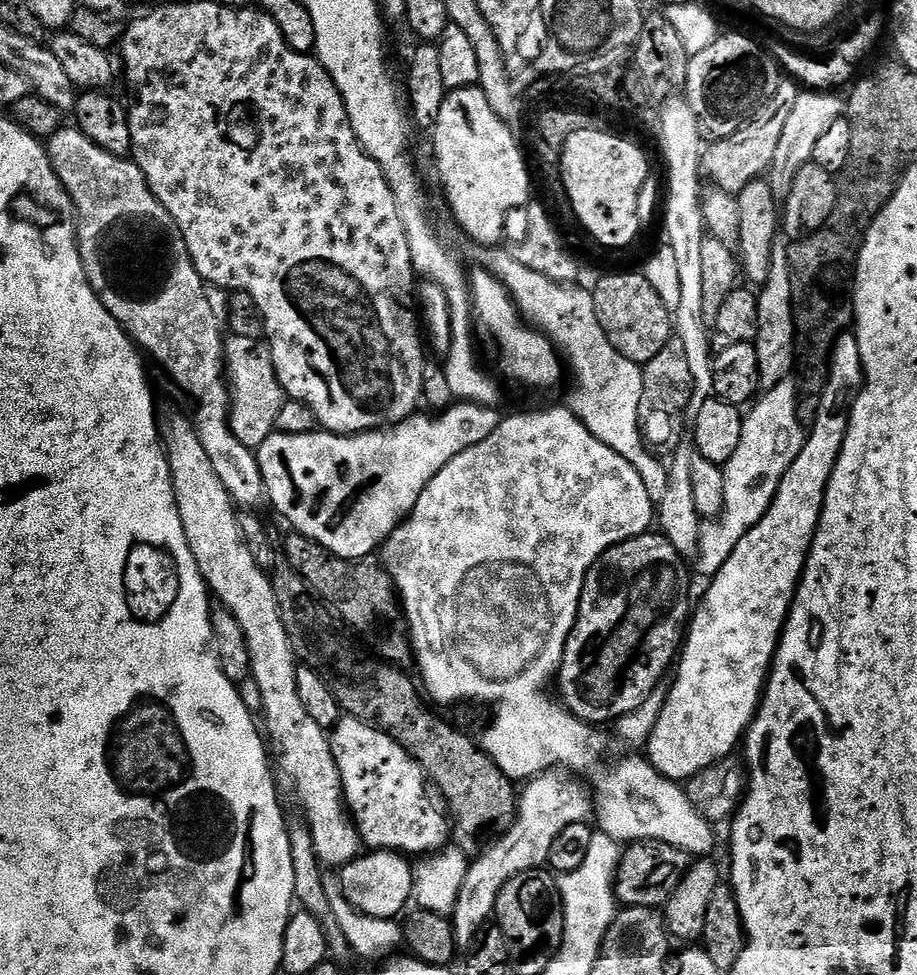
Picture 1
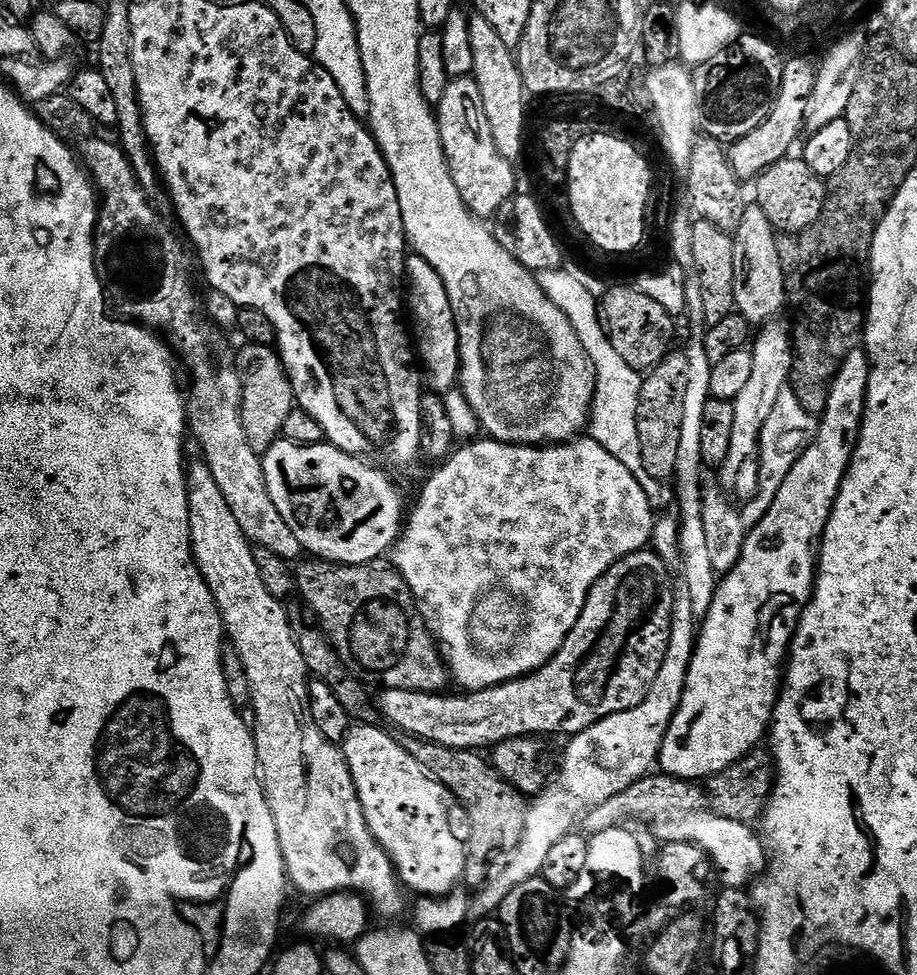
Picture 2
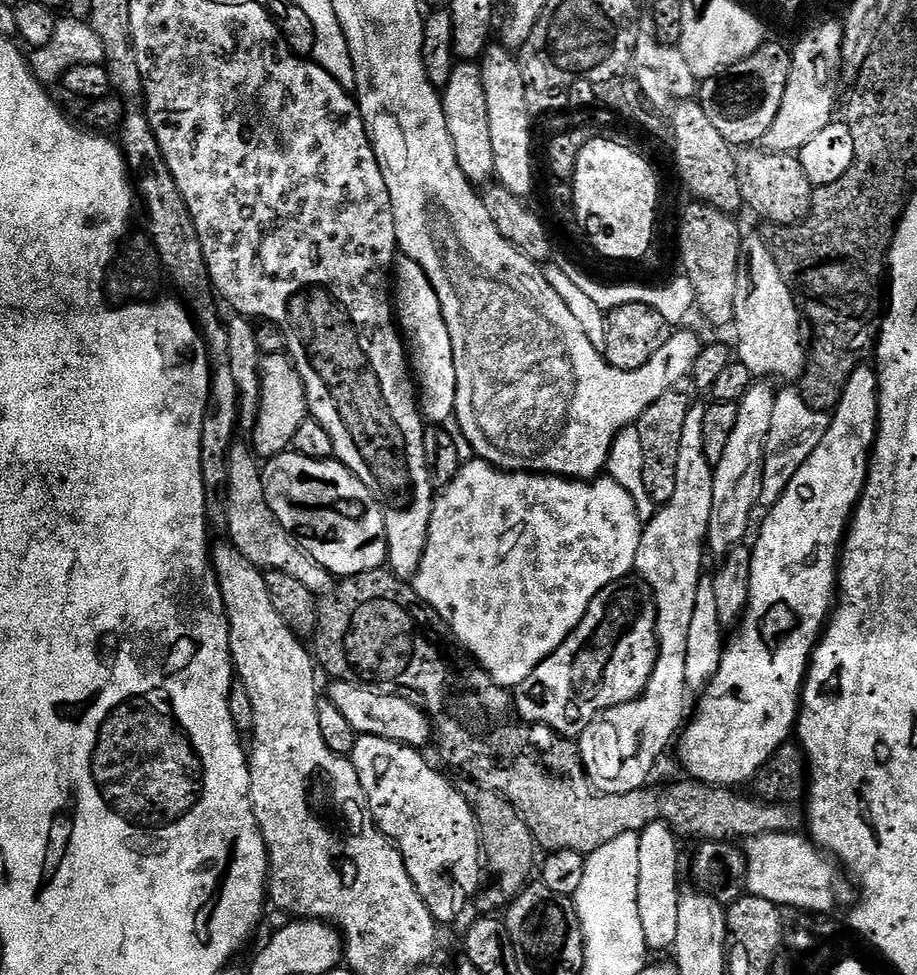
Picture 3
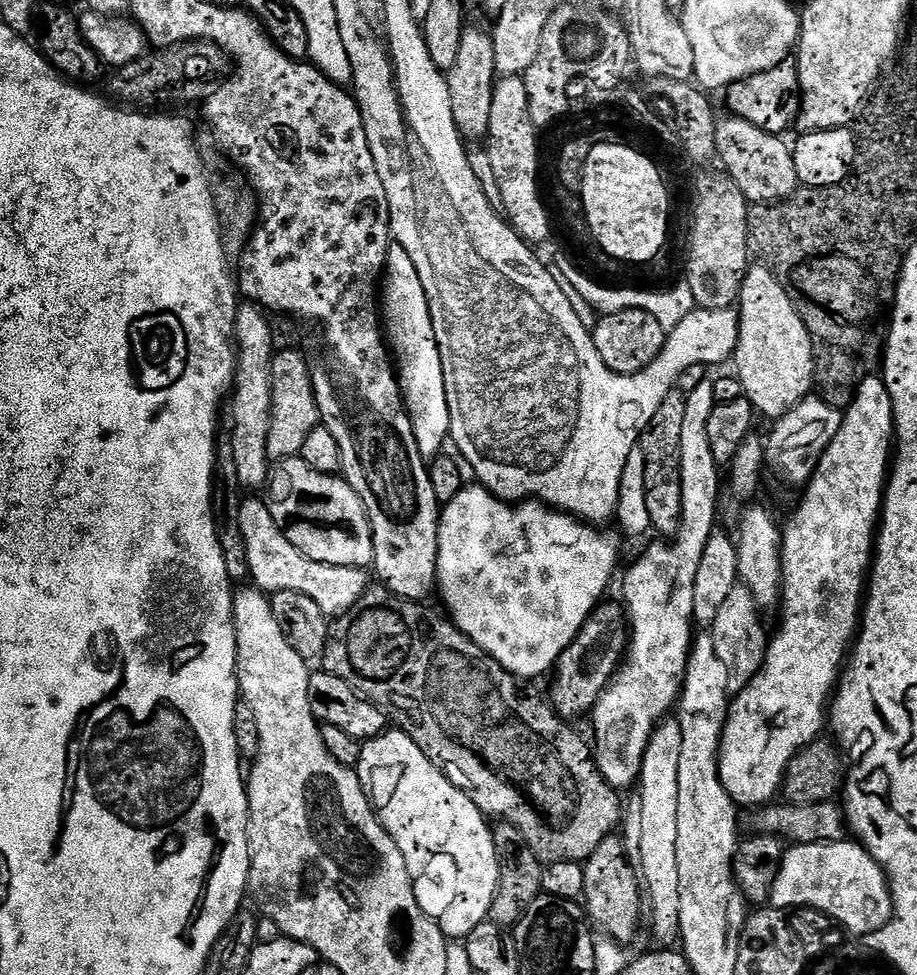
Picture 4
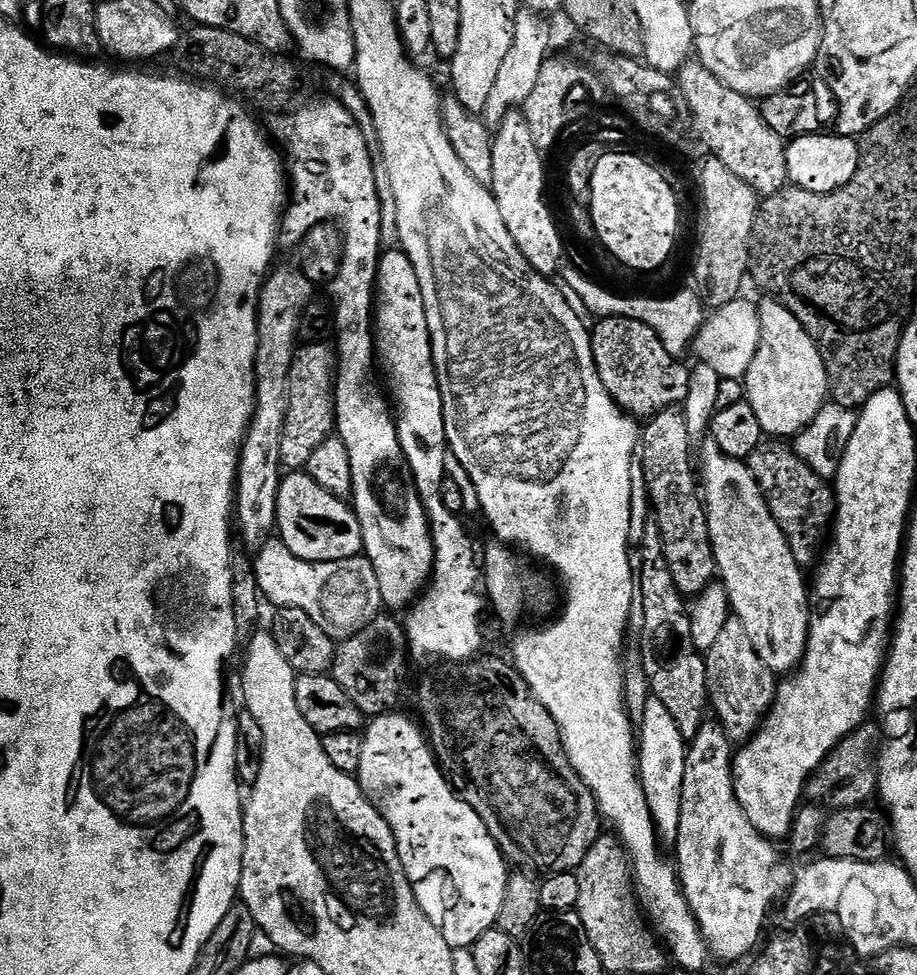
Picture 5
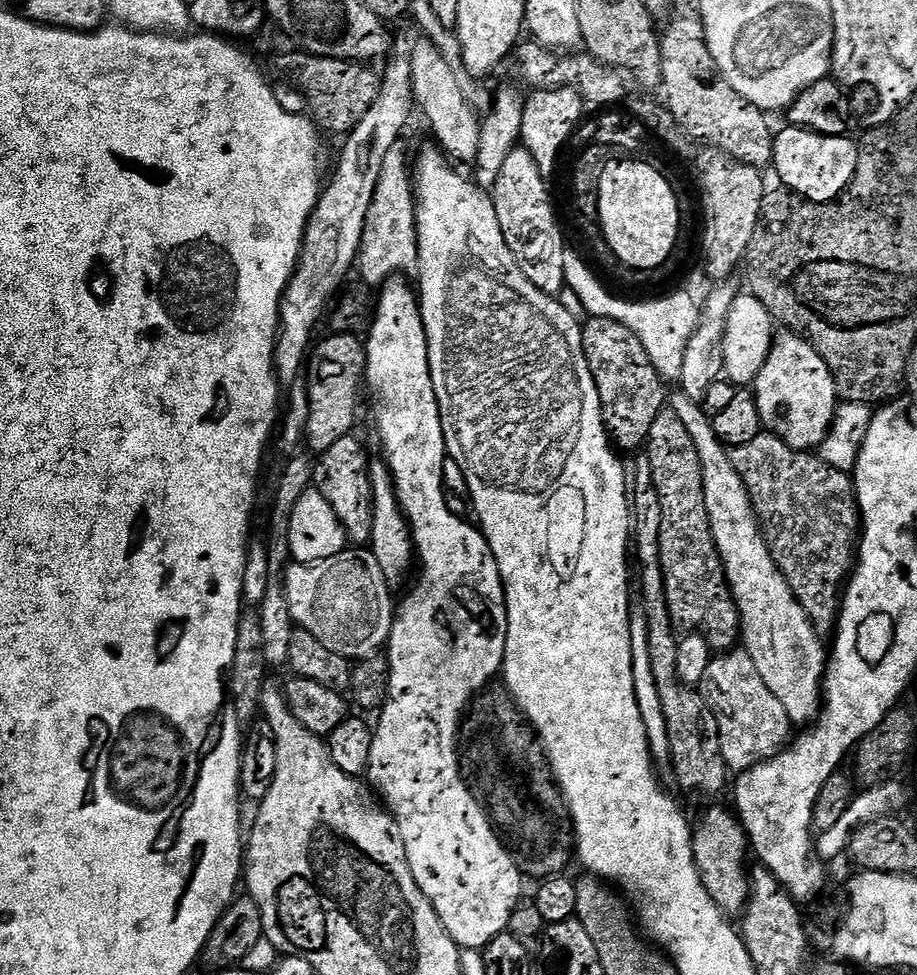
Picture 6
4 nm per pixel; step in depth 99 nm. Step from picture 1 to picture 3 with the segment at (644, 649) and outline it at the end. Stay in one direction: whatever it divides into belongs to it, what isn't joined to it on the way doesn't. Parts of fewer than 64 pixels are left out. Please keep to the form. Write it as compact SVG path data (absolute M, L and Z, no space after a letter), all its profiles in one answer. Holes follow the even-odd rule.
M635 575L626 576L622 580L616 580L610 586L606 586L602 590L598 590L598 594L594 598L594 602L590 602L590 606L586 610L586 614L582 618L582 622L578 622L578 626L566 638L566 642L562 642L562 646L558 646L558 650L554 650L552 656L547 656L537 668L530 674L530 678L526 678L521 684L517 684L514 689L514 712L521 721L530 724L544 724L548 728L554 729L559 736L569 738L579 738L585 730L606 710L610 710L614 706L622 706L631 700L637 700L646 690L646 686L650 682L650 678L654 674L654 666L656 665L656 654L658 645L656 643L656 599L652 596L652 587L644 580L637 578ZM332 680L329 685L326 699L346 717L346 722L350 722L350 726L354 726L360 736L377 736L417 750L424 750L427 744L433 743L434 721L429 713L412 701L401 696L375 692L373 688L364 688L354 682Z

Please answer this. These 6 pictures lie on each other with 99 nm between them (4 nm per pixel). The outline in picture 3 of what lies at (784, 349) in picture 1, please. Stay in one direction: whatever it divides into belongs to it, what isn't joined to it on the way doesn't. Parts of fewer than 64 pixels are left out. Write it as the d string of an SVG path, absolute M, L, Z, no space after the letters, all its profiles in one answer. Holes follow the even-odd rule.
M768 380L755 381L738 402L738 419L726 442L722 461L714 466L714 495L706 541L709 553L723 558L739 547L750 526L754 508L760 504L764 488L765 446L774 418L777 389Z

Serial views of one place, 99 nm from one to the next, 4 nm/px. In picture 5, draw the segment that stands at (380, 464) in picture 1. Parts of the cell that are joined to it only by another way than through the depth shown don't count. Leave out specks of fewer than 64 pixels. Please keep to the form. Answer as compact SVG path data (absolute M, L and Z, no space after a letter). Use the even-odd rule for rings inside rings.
M294 470L281 479L276 521L280 539L304 561L326 563L359 556L363 551L361 524L355 509L322 490L305 471Z

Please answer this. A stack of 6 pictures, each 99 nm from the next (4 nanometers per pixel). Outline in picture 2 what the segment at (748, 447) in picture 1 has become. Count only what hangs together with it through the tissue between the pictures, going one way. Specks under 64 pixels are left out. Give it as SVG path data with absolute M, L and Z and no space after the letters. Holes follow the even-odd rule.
M787 386L782 390L771 411L770 418L762 427L760 438L760 477L758 478L757 492L749 500L743 501L740 508L740 517L746 526L762 522L762 518L774 506L774 498L778 498L778 490L782 490L782 482L786 482L786 474L794 470L794 462L802 458L802 454L814 442L818 434L819 419L806 410L802 410L802 402L794 394L794 390Z

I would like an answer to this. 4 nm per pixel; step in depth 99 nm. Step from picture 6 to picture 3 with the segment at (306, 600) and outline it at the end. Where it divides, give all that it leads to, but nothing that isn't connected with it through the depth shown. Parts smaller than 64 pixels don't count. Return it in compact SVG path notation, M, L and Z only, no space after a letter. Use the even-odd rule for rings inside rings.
M234 443L232 453L228 456L228 466L230 474L226 531L230 534L229 541L257 568L289 574L317 594L327 591L332 584L331 573L328 573L295 542L267 504L266 490L263 489L261 476L262 468L251 447L247 443Z

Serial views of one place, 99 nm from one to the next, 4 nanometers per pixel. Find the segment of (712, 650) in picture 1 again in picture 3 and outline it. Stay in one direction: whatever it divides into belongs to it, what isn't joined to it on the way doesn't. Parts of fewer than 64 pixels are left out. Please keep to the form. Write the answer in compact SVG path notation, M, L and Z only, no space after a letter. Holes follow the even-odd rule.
M871 363L859 364L850 376L850 382L834 415L828 421L826 438L818 442L814 454L806 458L806 462L794 474L790 486L780 495L780 500L767 509L768 517L760 528L760 537L756 545L751 545L752 565L750 566L750 598L748 599L748 610L744 613L738 627L735 629L736 637L729 639L724 645L724 652L721 654L721 664L718 666L717 674L709 681L700 697L700 705L696 708L696 717L687 721L686 727L679 733L678 745L680 744L680 764L688 771L687 775L701 784L710 784L717 788L732 788L740 786L753 779L756 773L767 764L768 759L775 754L783 744L789 743L793 735L796 721L800 715L800 697L804 690L804 680L808 674L808 665L812 658L812 652L816 649L816 641L820 639L831 615L832 609L838 599L838 569L842 559L842 545L848 535L852 523L852 514L856 511L856 503L860 495L864 493L864 487L868 481L868 465L872 455L872 449L876 446L876 433L880 426L880 378L875 367Z

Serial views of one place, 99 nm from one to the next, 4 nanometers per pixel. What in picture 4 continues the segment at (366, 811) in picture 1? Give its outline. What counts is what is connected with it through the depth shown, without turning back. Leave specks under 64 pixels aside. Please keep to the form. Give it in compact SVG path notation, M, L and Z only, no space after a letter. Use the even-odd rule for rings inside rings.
M385 730L381 736L376 736L373 740L363 741L362 745L360 761L354 767L355 774L360 780L360 785L364 787L366 798L372 803L372 809L376 812L378 822L386 830L386 834L390 834L390 838L394 838L398 850L402 850L402 858L406 858L406 870L410 870L410 878L414 886L414 898L418 898L418 906L431 920L435 920L437 926L442 930L442 934L449 941L463 941L472 933L474 926L488 920L488 911L494 902L496 887L500 881L500 857L497 856L496 847L492 841L492 828L489 821L484 813L478 810L476 803L465 792L457 790L450 783L448 777L438 770L438 766L434 766L434 762L430 762L430 758L426 758L426 754L422 754L422 750L418 750L418 746L414 746L414 742L406 733L399 730Z

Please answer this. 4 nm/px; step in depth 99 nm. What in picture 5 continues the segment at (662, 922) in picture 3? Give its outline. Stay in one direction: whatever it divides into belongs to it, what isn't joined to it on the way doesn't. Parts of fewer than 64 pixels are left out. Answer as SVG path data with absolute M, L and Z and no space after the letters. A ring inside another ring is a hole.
M649 697L642 724L638 726L637 771L643 796L655 822L657 836L666 846L675 845L681 822L682 783L685 778L688 742L666 706L656 697Z

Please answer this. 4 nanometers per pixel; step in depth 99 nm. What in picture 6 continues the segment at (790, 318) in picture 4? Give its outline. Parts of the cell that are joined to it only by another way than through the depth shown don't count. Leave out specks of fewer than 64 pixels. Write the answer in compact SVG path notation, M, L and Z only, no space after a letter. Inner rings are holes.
M784 334L773 343L770 354L754 381L761 425L786 446L799 452L819 449L836 417L838 393L826 362L803 336Z

